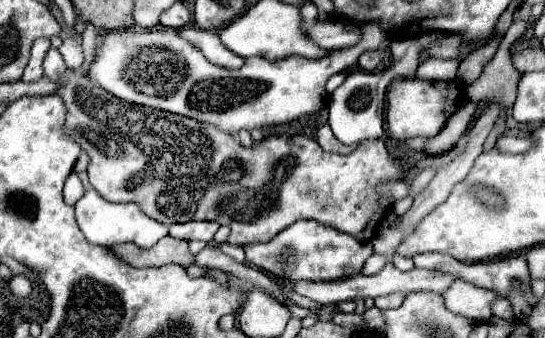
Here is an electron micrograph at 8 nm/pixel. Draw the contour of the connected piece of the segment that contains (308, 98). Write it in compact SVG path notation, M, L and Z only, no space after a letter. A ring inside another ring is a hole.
M365 23L361 27L363 39L357 45L335 51L323 59L289 55L279 61L269 61L265 57L249 57L245 65L235 71L209 63L199 49L181 39L175 31L111 31L99 35L97 57L89 77L127 103L195 117L237 135L241 129L251 131L255 127L281 125L323 109L327 101L325 83L333 73L353 67L363 51L389 47L389 37L377 25Z

